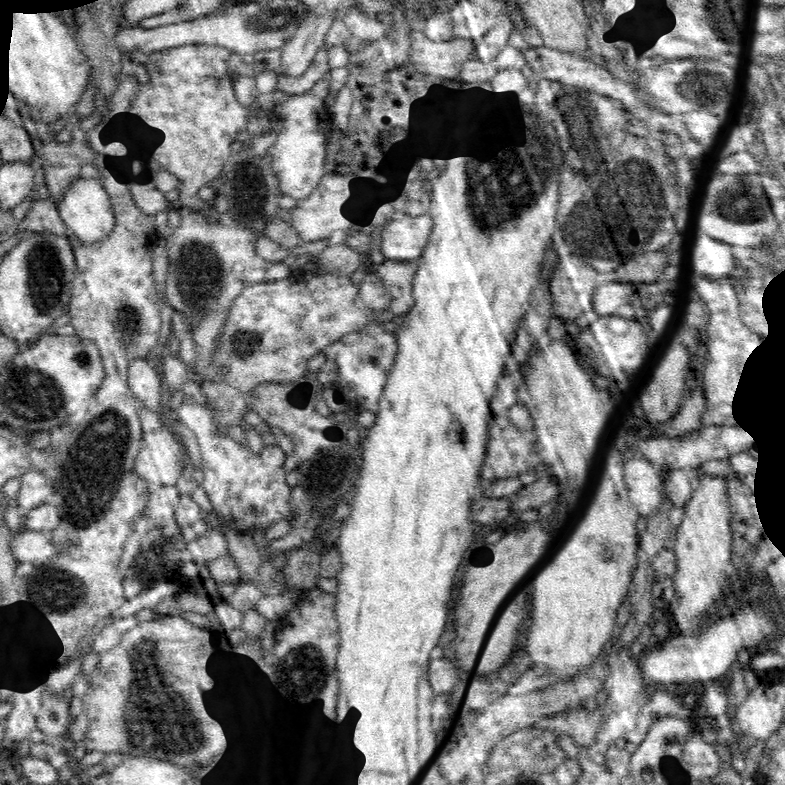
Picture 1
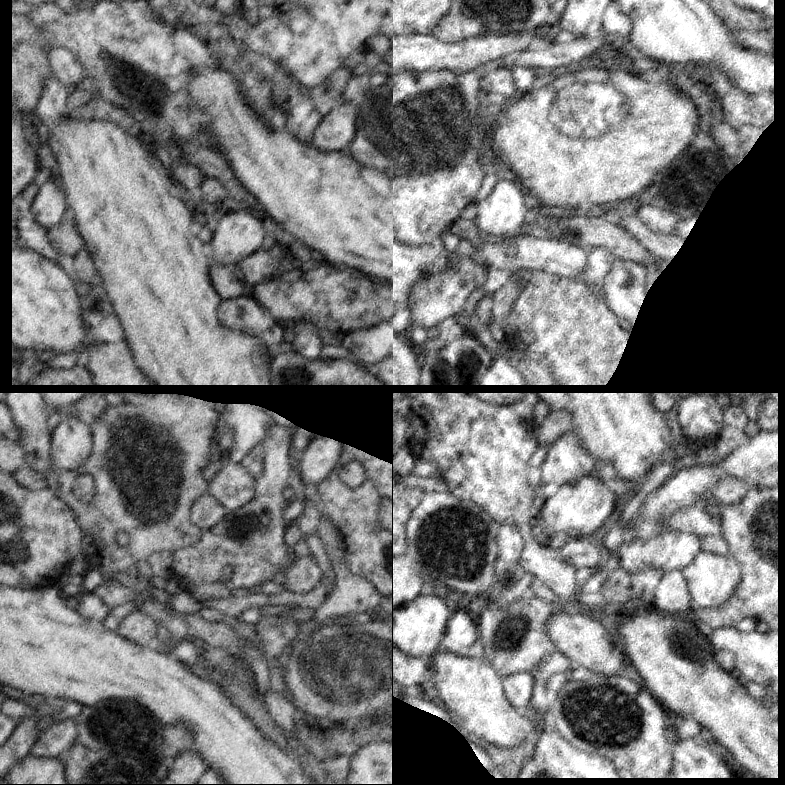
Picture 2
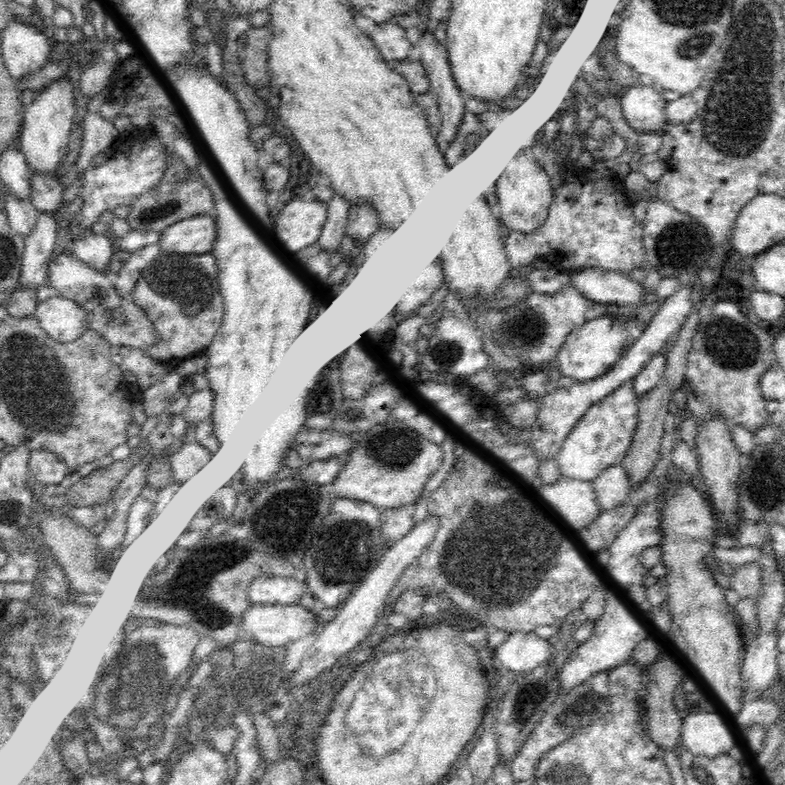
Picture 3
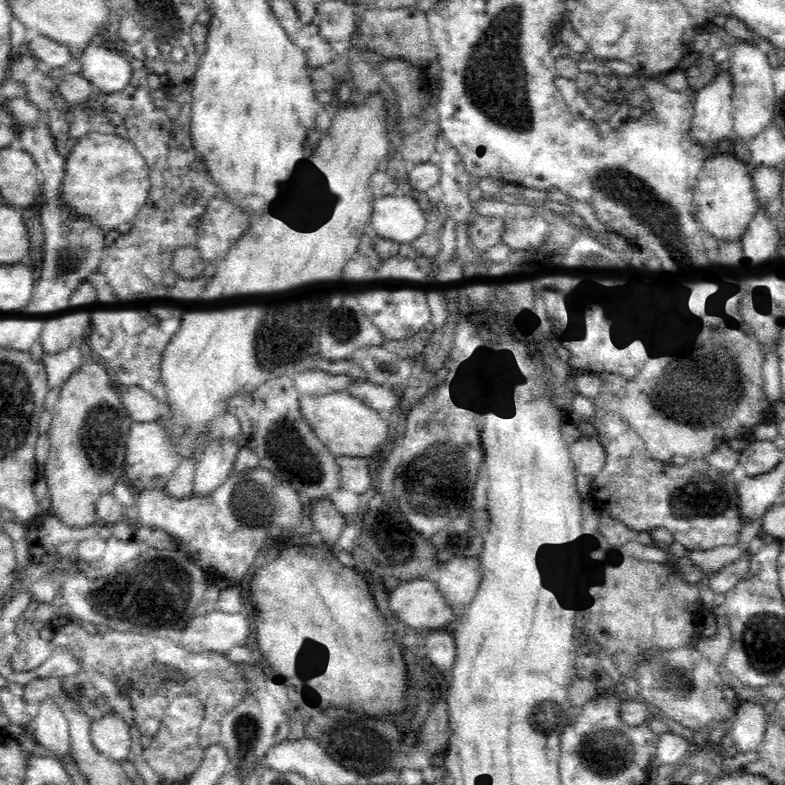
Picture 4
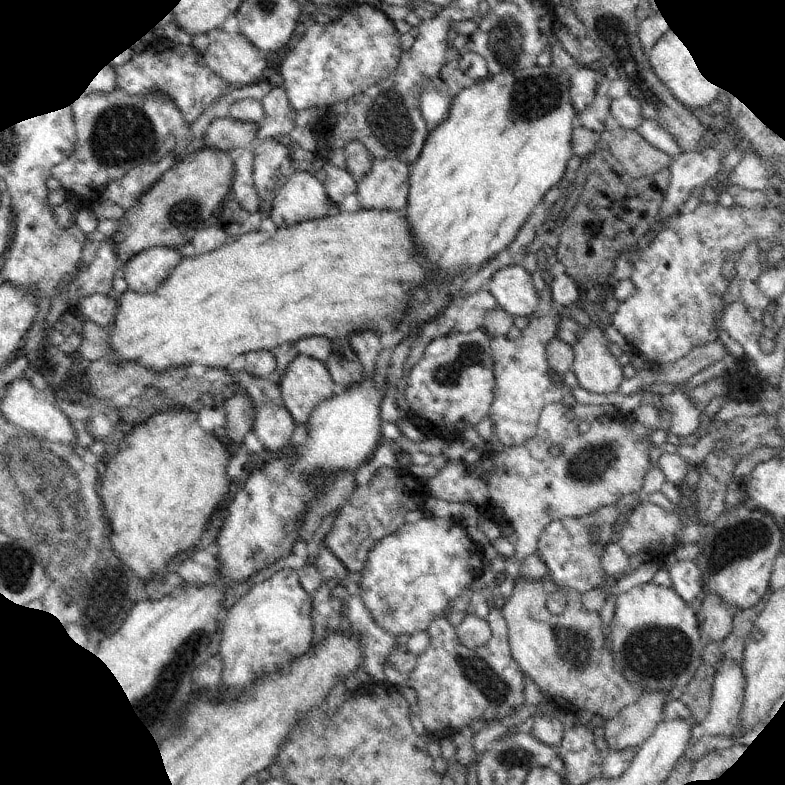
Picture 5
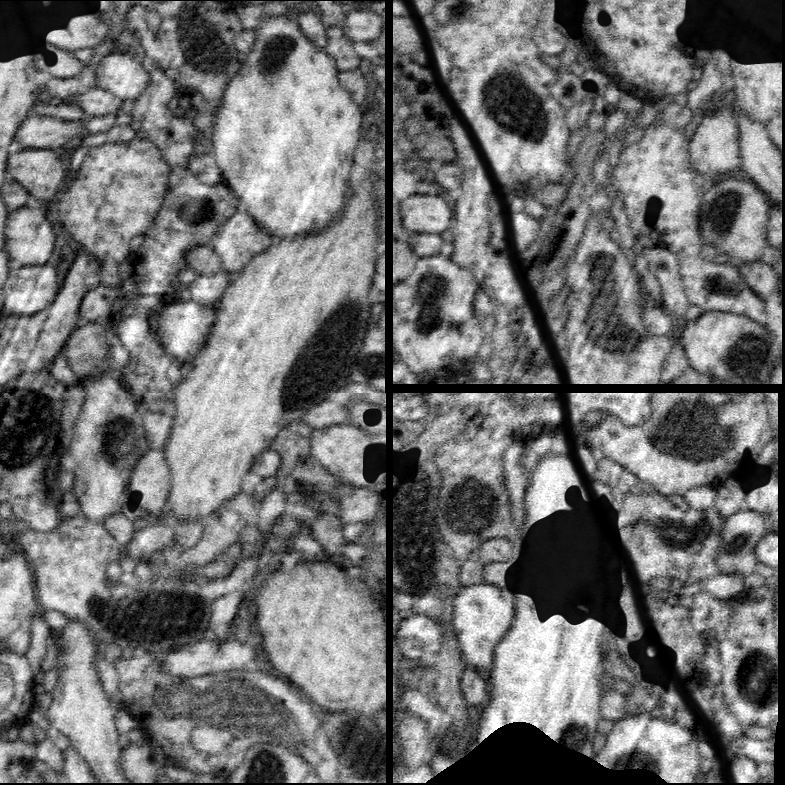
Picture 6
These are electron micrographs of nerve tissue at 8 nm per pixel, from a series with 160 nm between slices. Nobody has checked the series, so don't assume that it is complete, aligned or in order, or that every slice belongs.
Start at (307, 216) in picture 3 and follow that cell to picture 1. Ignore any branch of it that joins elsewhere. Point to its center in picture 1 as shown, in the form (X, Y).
(404, 237)

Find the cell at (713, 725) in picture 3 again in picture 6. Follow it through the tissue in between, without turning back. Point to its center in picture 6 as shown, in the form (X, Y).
(139, 761)

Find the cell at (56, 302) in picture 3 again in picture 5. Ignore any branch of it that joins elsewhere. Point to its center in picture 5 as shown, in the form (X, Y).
(655, 644)

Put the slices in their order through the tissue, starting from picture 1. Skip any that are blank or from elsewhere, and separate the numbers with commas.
1, 5, 6, 4, 2, 3

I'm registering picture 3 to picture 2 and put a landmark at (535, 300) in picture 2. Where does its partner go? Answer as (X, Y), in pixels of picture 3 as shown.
(597, 730)

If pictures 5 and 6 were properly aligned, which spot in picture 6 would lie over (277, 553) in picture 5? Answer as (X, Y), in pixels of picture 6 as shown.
(436, 580)

